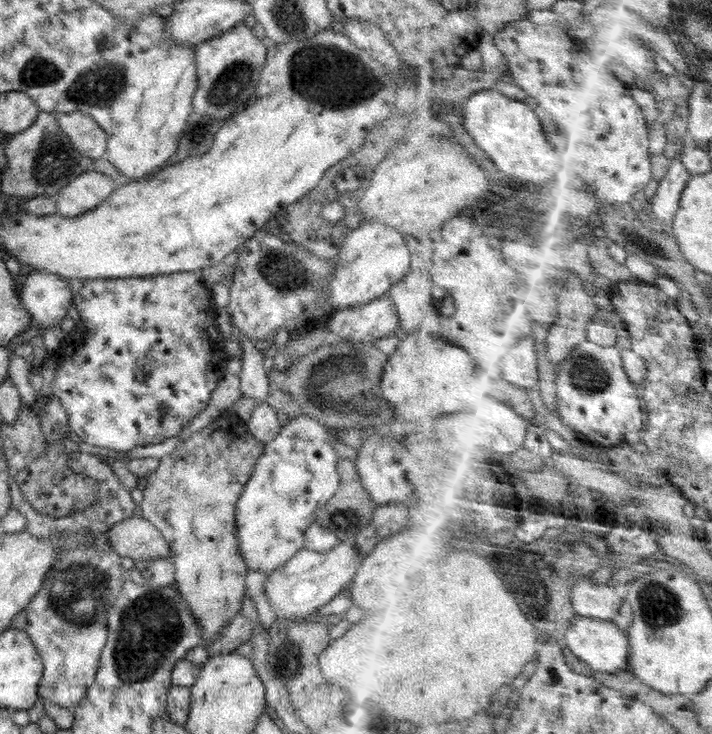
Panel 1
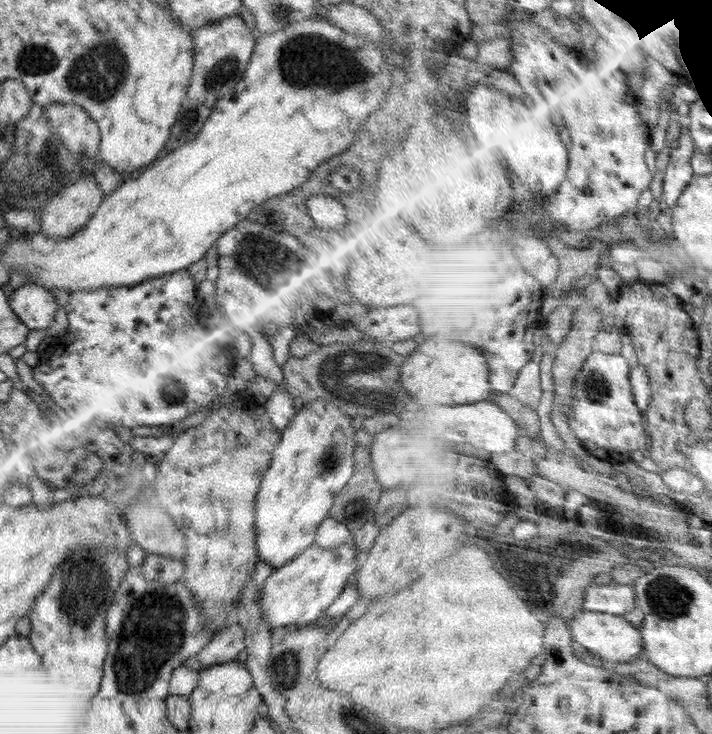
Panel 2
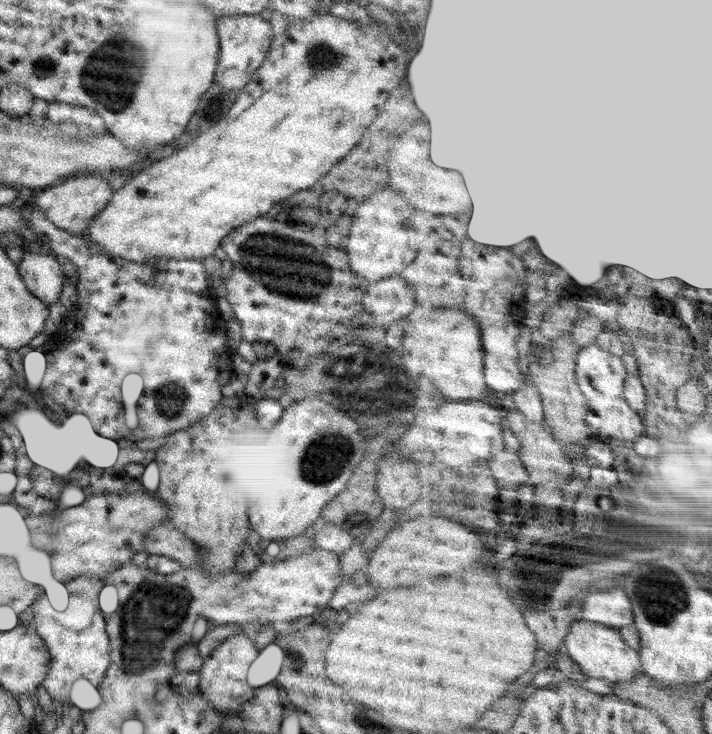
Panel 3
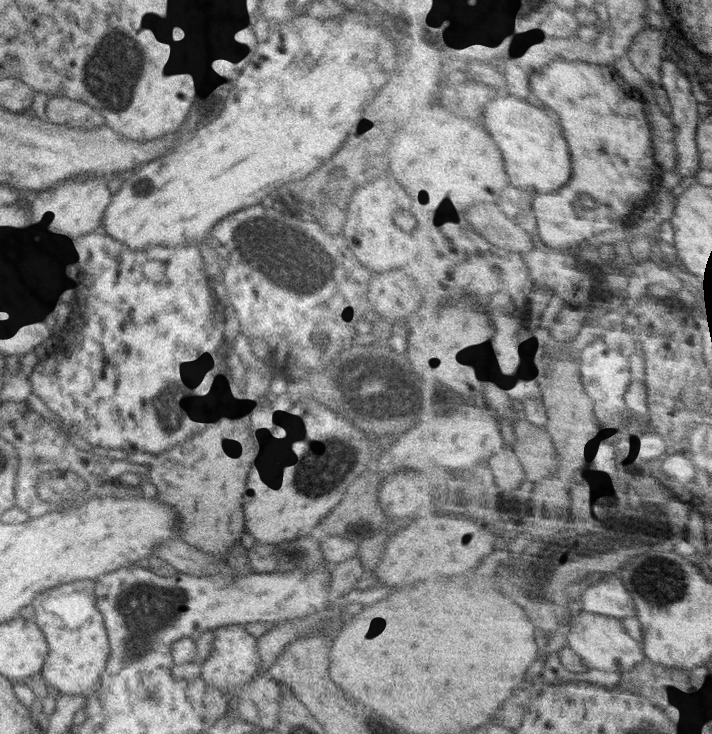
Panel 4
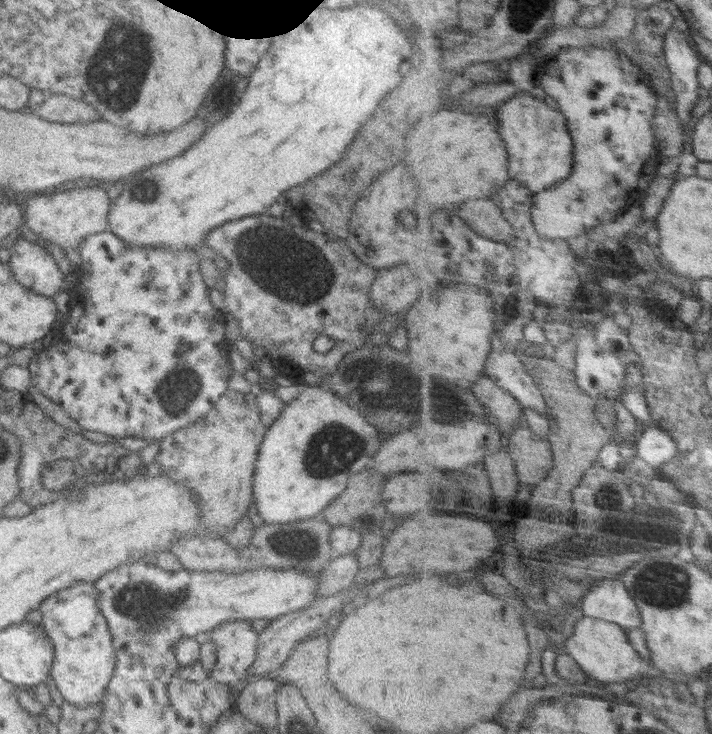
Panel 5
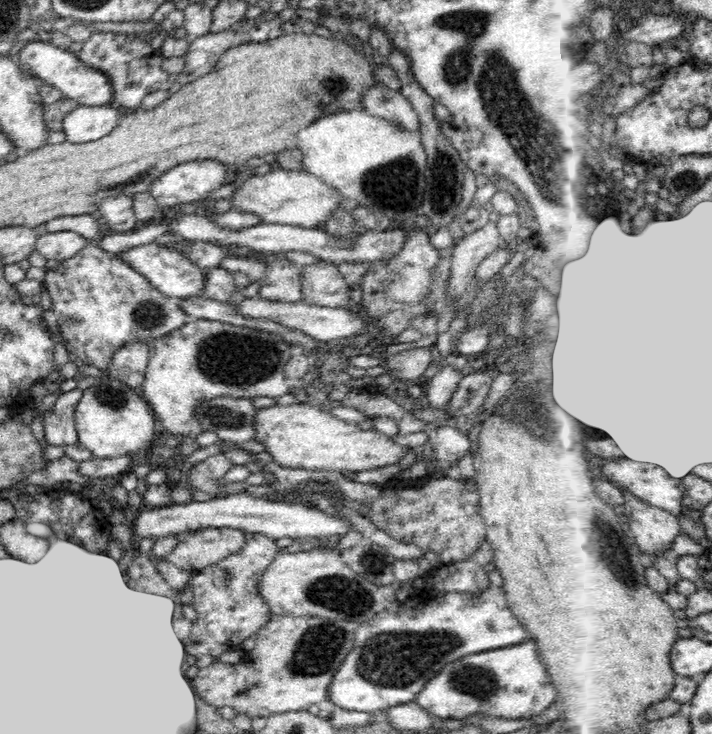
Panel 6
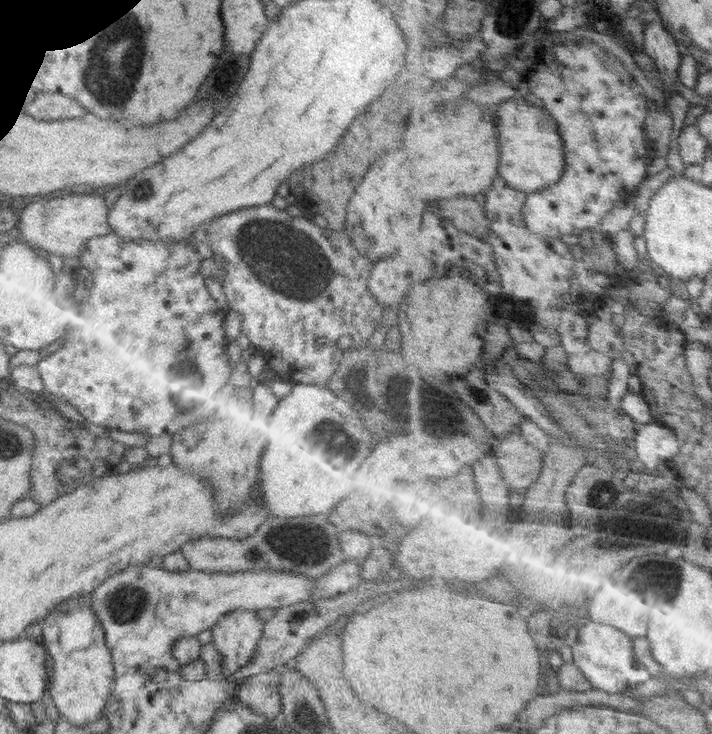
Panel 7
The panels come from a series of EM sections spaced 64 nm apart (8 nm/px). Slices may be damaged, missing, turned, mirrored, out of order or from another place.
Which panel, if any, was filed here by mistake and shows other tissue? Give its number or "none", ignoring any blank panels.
6

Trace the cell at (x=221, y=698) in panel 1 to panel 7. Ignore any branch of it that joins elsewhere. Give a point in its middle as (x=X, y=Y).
(x=237, y=635)

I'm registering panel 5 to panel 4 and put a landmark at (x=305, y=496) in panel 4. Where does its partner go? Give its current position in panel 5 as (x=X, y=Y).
(x=310, y=481)

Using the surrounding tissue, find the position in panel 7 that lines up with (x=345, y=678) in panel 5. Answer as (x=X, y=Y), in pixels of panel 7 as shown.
(x=359, y=676)

